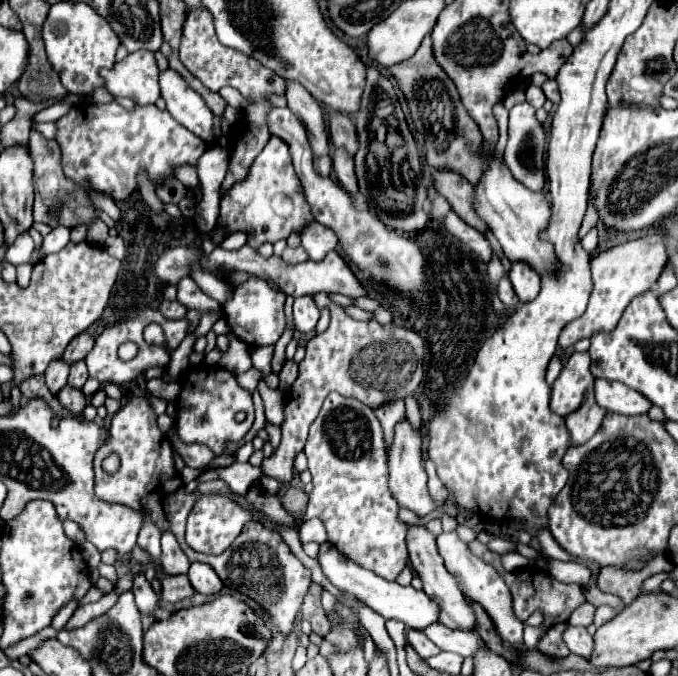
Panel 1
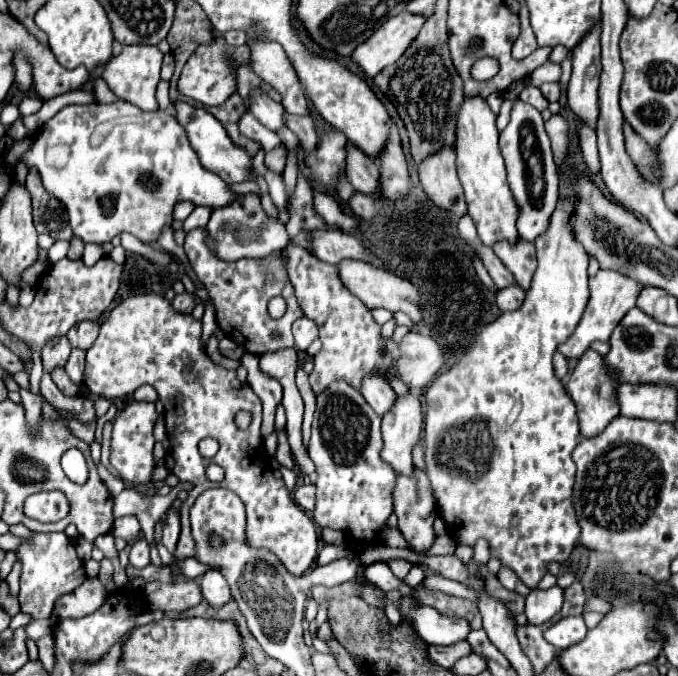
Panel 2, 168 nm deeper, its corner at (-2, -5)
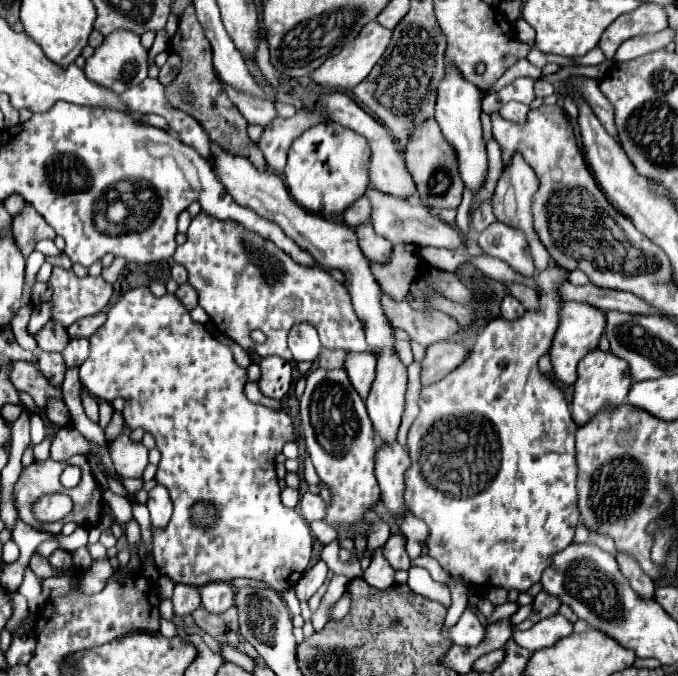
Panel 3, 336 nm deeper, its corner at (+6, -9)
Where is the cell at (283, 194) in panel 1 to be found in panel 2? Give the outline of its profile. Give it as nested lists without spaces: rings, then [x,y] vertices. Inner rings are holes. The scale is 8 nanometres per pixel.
[[[278,147],[278,149],[272,149],[266,153],[266,167],[276,173],[276,175],[282,175],[284,173],[284,165],[286,165],[286,149]]]

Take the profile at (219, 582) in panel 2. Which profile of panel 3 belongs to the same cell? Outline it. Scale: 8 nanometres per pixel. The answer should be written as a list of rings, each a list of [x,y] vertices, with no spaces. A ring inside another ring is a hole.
[[[208,583],[208,587],[200,587],[202,605],[210,613],[224,613],[234,605],[234,587],[230,583]]]

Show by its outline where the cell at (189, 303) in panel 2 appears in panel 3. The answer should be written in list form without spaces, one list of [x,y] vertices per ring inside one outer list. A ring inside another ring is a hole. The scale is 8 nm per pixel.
[[[190,283],[180,285],[178,291],[176,291],[176,297],[178,297],[178,299],[184,303],[184,307],[188,307],[188,309],[194,309],[194,307],[198,305],[198,293],[196,293],[196,289],[194,289]]]

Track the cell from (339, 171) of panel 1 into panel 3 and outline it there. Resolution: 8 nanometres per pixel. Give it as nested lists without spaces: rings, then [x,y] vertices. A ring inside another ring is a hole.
[[[370,225],[356,227],[356,233],[358,233],[360,249],[362,249],[362,253],[368,261],[380,263],[380,265],[390,261],[390,255],[392,255],[392,249],[394,249],[394,245],[390,241],[378,237],[376,231]]]

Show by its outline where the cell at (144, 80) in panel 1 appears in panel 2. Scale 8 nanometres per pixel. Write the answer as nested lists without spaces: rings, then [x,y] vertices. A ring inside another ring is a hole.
[[[124,47],[118,57],[112,57],[104,67],[102,79],[108,83],[110,91],[120,99],[138,105],[144,111],[156,111],[156,85],[160,81],[162,53],[158,47]]]

